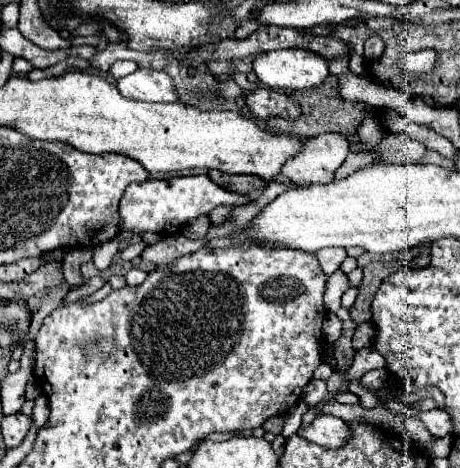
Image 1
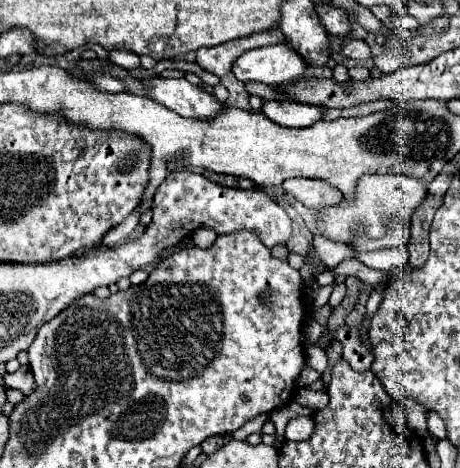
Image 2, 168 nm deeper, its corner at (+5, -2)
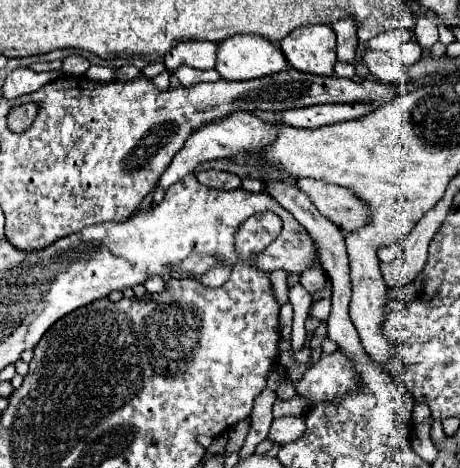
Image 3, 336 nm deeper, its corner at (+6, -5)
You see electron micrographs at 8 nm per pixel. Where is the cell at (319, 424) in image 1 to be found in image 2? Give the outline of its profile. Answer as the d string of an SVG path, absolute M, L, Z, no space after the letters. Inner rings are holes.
M297 416L287 424L285 430L285 440L293 440L293 442L301 442L301 440L309 440L309 436L313 436L315 432L315 422L313 418L307 416Z

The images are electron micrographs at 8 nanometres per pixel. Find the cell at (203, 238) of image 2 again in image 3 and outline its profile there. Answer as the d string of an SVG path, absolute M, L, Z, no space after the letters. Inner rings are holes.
M212 267L212 271L208 271L208 275L200 277L198 281L204 285L204 287L210 287L210 289L216 289L216 287L222 287L226 283L230 275L230 267Z

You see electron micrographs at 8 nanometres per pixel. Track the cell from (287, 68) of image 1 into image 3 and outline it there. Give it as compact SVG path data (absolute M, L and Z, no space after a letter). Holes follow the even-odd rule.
M230 35L218 43L216 71L226 81L248 81L286 69L278 45L258 35Z

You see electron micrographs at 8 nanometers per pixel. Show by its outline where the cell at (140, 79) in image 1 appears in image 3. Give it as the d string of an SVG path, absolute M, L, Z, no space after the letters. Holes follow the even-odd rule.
M238 111L236 115L230 115L228 119L222 119L220 123L208 123L204 127L200 127L200 131L194 131L188 139L188 143L176 153L176 157L172 159L172 163L168 165L168 169L162 173L158 187L168 189L170 185L182 181L186 175L194 173L198 165L206 163L206 161L214 161L214 159L226 159L234 153L240 151L264 151L266 147L270 147L276 139L276 129L278 129L278 121L264 121L252 113L244 113Z

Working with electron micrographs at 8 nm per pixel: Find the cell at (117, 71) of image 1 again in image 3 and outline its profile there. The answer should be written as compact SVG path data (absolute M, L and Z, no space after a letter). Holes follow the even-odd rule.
M180 67L172 75L178 77L182 85L194 85L194 83L204 83L204 81L218 81L220 75L214 69L192 69L192 67Z

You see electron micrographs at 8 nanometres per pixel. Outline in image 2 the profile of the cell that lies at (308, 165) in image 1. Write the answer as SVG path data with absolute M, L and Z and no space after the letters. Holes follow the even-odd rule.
M291 178L285 180L283 190L303 202L307 208L323 208L323 206L333 206L339 204L343 194L327 184L325 180L317 178Z

